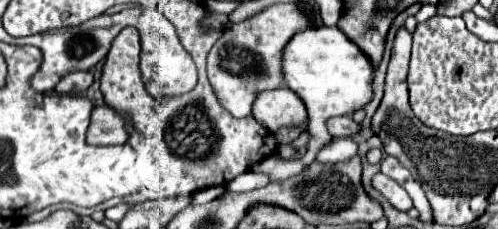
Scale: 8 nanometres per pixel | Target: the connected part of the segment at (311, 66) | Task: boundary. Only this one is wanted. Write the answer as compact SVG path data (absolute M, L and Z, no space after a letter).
M321 26L321 28L307 28L305 32L297 32L293 40L285 46L283 54L283 76L285 84L303 100L309 114L309 142L307 142L307 156L301 160L285 162L281 158L269 156L255 164L251 170L267 172L271 182L291 178L299 174L305 166L309 166L317 152L329 142L329 132L325 132L325 120L331 116L343 116L353 110L363 108L373 98L373 68L369 58L337 28L337 26Z

